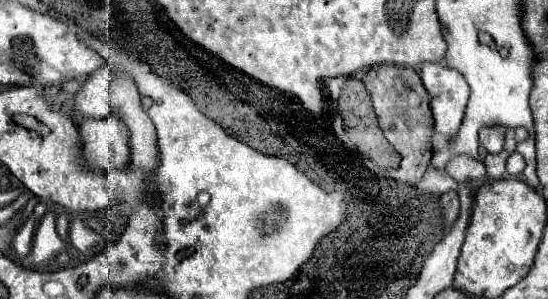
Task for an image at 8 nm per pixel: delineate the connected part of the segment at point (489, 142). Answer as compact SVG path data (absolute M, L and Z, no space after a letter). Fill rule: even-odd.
M499 126L481 128L479 142L489 154L499 154L505 148L505 128L499 128Z

